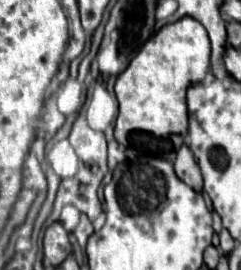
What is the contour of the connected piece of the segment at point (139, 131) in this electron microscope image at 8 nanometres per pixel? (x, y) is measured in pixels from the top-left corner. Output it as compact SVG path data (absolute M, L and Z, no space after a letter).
M182 17L176 23L164 25L144 43L140 53L116 81L116 99L120 103L114 129L116 141L144 155L174 161L178 147L182 147L188 133L186 91L190 83L204 81L208 67L210 39L202 23L192 17Z

